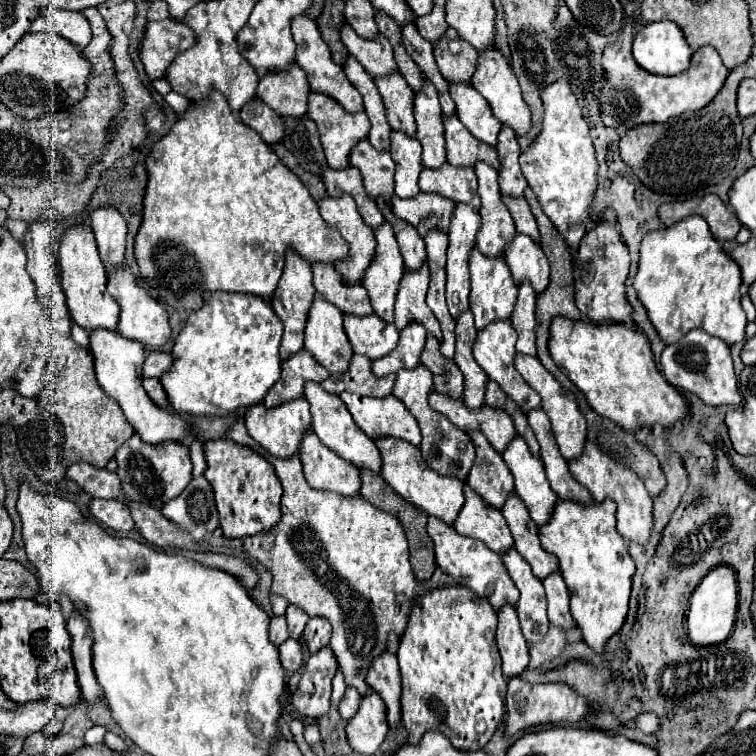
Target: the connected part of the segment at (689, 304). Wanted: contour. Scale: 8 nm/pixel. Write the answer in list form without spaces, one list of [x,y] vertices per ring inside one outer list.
[[[701,216],[649,232],[641,242],[635,290],[663,344],[673,344],[693,328],[725,340],[729,346],[745,338],[747,318],[741,308],[741,268],[725,256]]]

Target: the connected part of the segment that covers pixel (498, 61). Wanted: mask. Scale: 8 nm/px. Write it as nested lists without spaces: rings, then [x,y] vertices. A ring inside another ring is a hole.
[[[481,52],[479,54],[479,64],[477,64],[477,72],[473,74],[473,86],[477,92],[481,92],[481,96],[489,102],[493,114],[497,116],[497,120],[505,126],[509,126],[517,136],[525,136],[531,130],[531,112],[529,106],[525,104],[523,96],[521,96],[521,88],[517,84],[517,78],[511,70],[511,66],[507,64],[507,60],[495,52]]]

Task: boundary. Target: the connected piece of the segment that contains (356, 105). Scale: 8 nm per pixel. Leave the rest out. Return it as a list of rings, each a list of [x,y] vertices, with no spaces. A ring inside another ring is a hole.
[[[297,16],[297,20],[293,20],[293,40],[297,44],[297,64],[305,70],[307,74],[307,80],[309,80],[309,86],[313,92],[319,92],[319,94],[325,94],[333,100],[337,100],[345,112],[365,112],[363,108],[363,98],[361,94],[349,84],[345,72],[341,66],[337,66],[333,60],[331,60],[331,52],[327,48],[327,44],[323,42],[319,30],[317,30],[317,24],[313,20],[309,20],[307,16]]]

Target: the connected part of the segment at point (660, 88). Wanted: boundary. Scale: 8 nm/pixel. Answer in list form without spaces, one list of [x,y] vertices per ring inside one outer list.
[[[625,18],[623,36],[603,52],[603,68],[609,74],[603,86],[603,96],[599,100],[605,126],[629,128],[629,126],[649,124],[649,122],[667,122],[669,118],[679,116],[687,110],[699,110],[717,96],[717,92],[723,88],[729,76],[729,70],[721,62],[717,50],[711,46],[703,46],[695,50],[691,56],[689,68],[677,76],[649,74],[641,66],[637,66],[631,56],[633,38],[635,38],[633,20]]]

